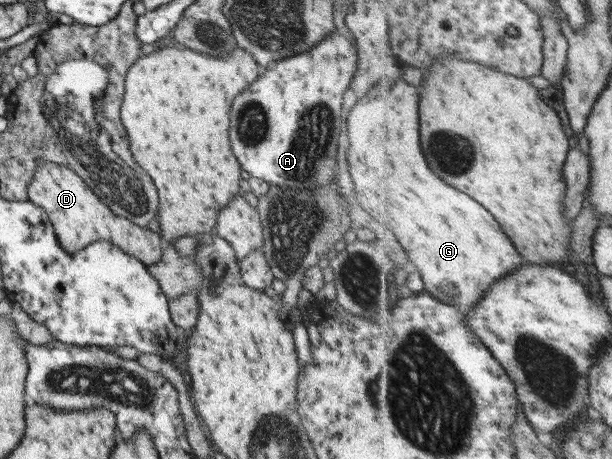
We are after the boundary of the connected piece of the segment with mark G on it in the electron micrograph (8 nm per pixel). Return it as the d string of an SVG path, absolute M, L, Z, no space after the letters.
M414 76L411 77L405 77L405 80L403 78L397 80L399 84L395 84L395 88L371 88L371 92L367 90L365 96L363 96L363 100L357 100L355 102L355 106L349 110L349 114L347 114L347 138L349 138L349 156L347 156L347 164L349 164L349 176L351 176L351 180L353 180L353 186L355 186L355 198L357 198L357 202L359 202L359 206L363 208L363 210L367 210L375 220L378 222L381 222L381 224L391 224L391 228L395 228L393 232L388 232L388 235L392 237L396 247L397 251L399 253L399 256L401 257L403 261L403 265L406 267L411 267L413 269L416 269L419 273L421 273L421 276L424 280L425 289L431 293L436 299L439 299L440 301L443 301L445 304L454 305L455 307L460 307L466 311L470 310L471 308L475 308L483 298L485 298L485 294L487 294L487 290L491 288L491 284L495 284L497 280L501 280L501 278L505 278L505 276L509 276L509 274L513 274L513 272L517 272L525 262L523 262L523 258L521 258L521 254L515 250L515 246L513 246L513 242L511 242L511 238L503 232L503 228L501 228L501 224L493 218L493 214L491 212L487 212L477 200L473 200L471 196L467 196L465 192L459 192L457 188L453 188L453 186L449 186L447 182L443 182L431 168L429 168L429 164L427 164L427 160L425 160L425 154L423 154L423 150L421 150L421 138L419 138L419 102L421 102L421 90L417 88L417 86L411 86L411 84L407 84L407 78L413 78L413 82L415 82Z

